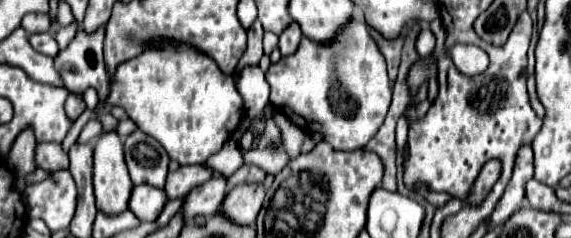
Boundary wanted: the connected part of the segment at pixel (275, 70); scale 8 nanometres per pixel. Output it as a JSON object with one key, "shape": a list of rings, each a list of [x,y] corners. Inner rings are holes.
{"shape":[[[351,19],[351,23],[343,27],[343,35],[339,35],[335,43],[315,43],[313,39],[307,39],[303,35],[293,55],[281,57],[277,63],[271,63],[267,71],[267,83],[271,85],[269,101],[277,109],[281,109],[299,129],[303,129],[305,133],[319,133],[327,143],[331,143],[331,147],[343,151],[365,147],[385,121],[391,103],[391,85],[387,79],[385,57],[369,35],[367,23],[361,23],[357,19]]]}

